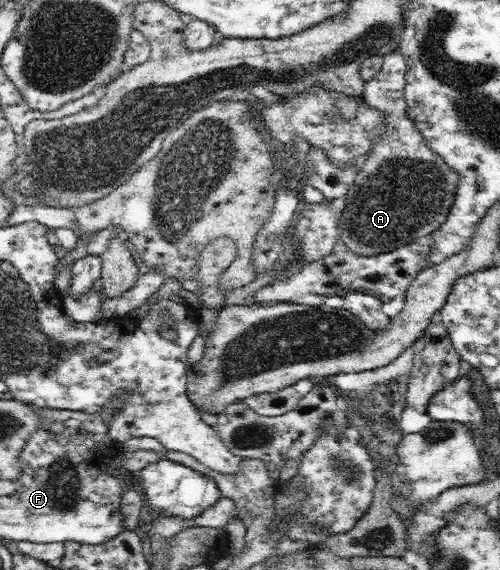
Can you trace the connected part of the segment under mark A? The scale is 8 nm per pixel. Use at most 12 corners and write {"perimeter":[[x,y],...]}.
{"perimeter":[[399,47],[364,84],[385,117],[338,219],[357,256],[430,236],[456,173],[407,115]]}

